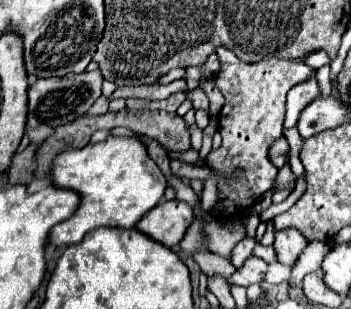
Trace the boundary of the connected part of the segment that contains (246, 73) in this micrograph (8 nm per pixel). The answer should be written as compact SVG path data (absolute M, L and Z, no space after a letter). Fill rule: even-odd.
M218 47L218 57L222 73L218 73L216 83L226 97L226 103L218 119L222 145L208 155L210 165L220 173L218 201L210 213L218 219L236 219L272 187L278 167L270 163L268 147L272 141L282 137L288 91L308 79L312 69L306 63L278 57L270 57L260 63L244 63L226 47ZM236 169L242 169L242 175L234 175Z

